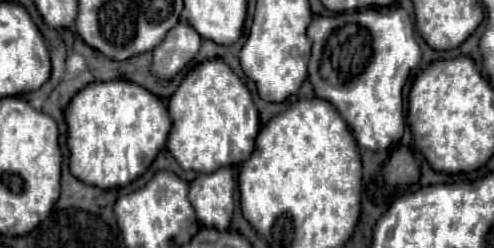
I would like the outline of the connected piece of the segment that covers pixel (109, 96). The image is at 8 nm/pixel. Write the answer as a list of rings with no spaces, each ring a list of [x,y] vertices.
[[[114,79],[96,81],[80,89],[66,111],[70,173],[86,185],[114,189],[132,183],[166,145],[170,117],[162,101],[138,83]]]

